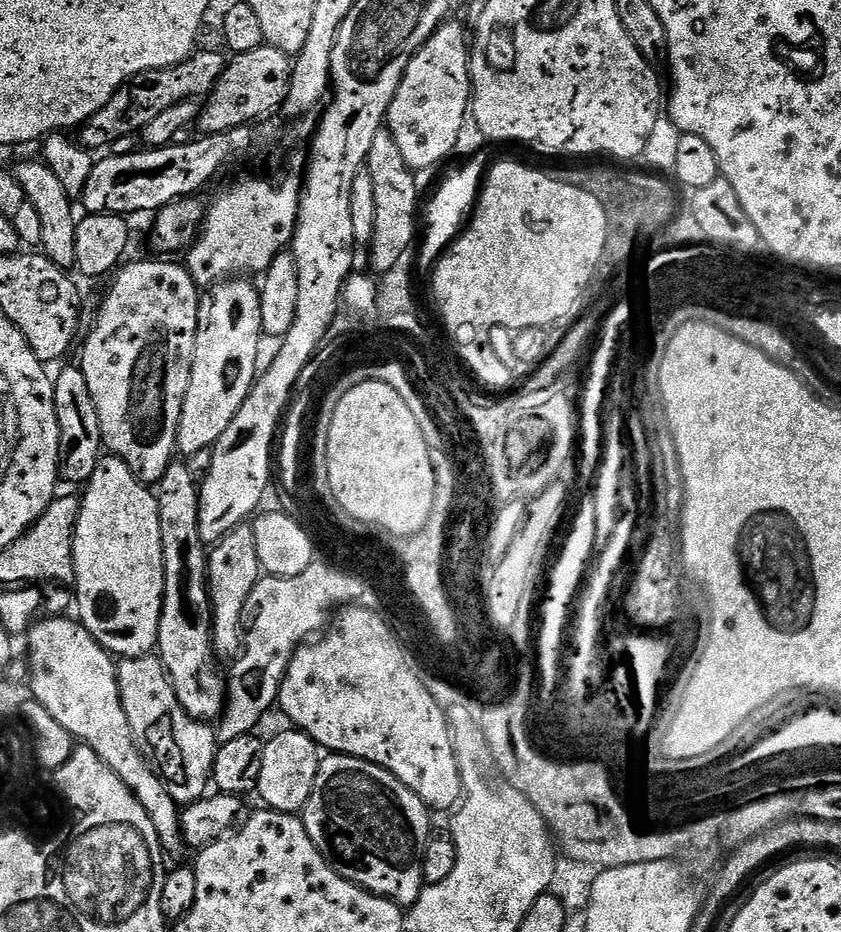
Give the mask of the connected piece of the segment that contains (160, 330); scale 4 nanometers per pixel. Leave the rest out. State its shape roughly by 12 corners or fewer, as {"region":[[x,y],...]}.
{"region":[[125,263],[78,366],[103,447],[174,462],[201,289]]}

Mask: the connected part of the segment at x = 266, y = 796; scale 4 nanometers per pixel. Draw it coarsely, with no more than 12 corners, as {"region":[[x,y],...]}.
{"region":[[299,730],[265,743],[258,795],[299,813],[318,778],[322,749]]}

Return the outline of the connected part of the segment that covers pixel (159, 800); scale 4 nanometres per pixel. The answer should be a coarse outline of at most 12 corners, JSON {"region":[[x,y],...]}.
{"region":[[64,614],[26,633],[34,699],[142,802],[165,853],[181,805],[140,753],[117,661]]}

